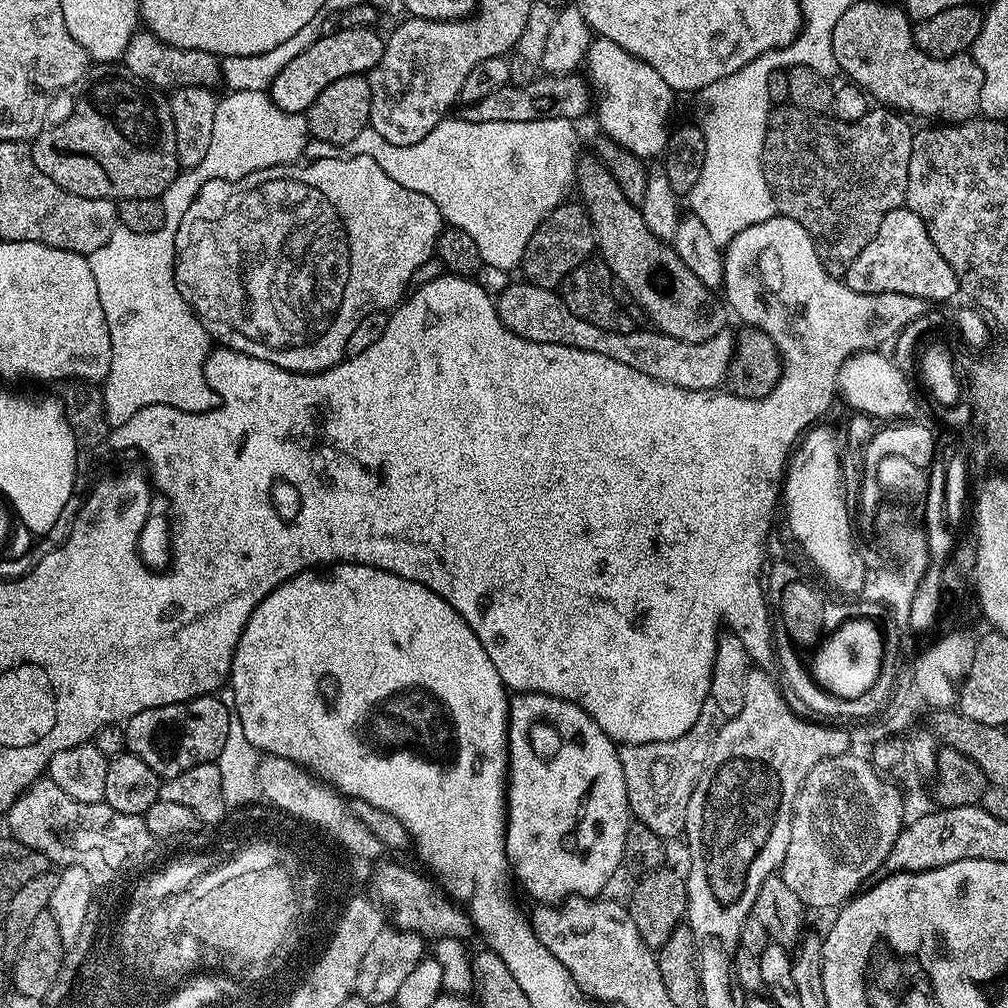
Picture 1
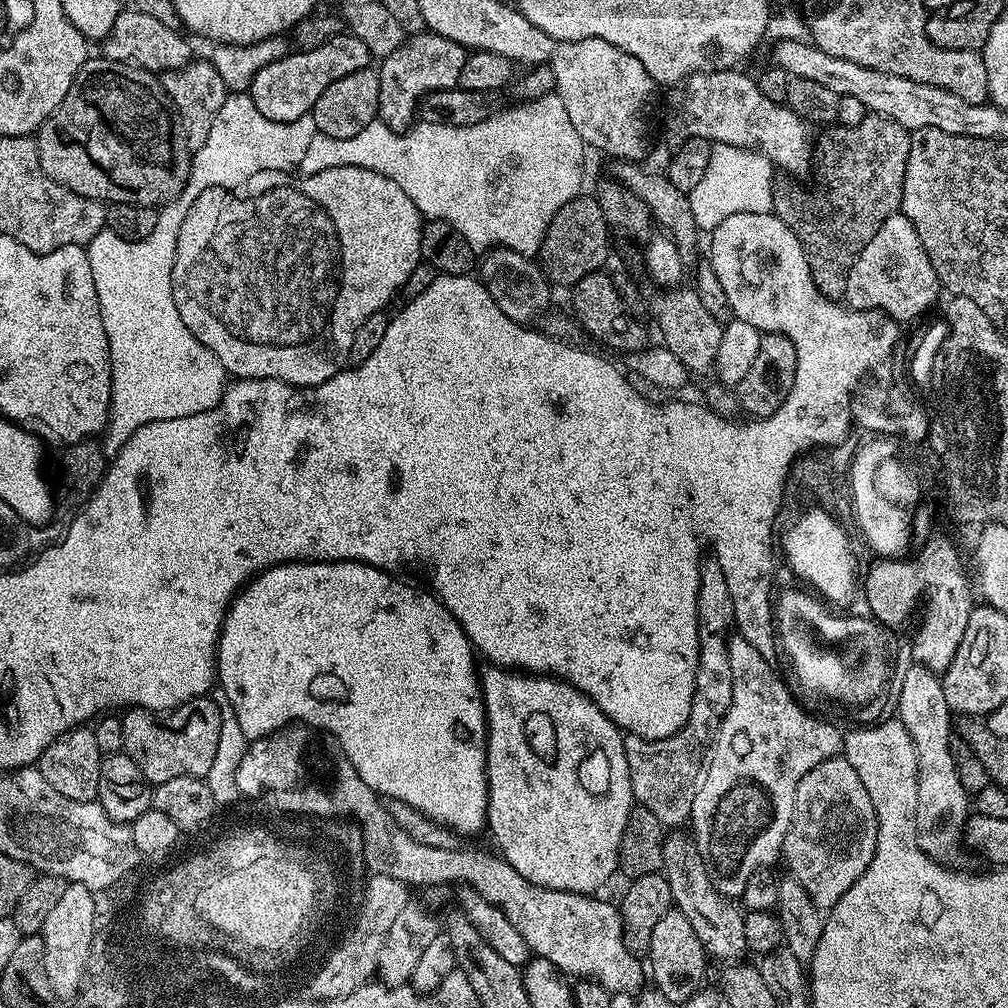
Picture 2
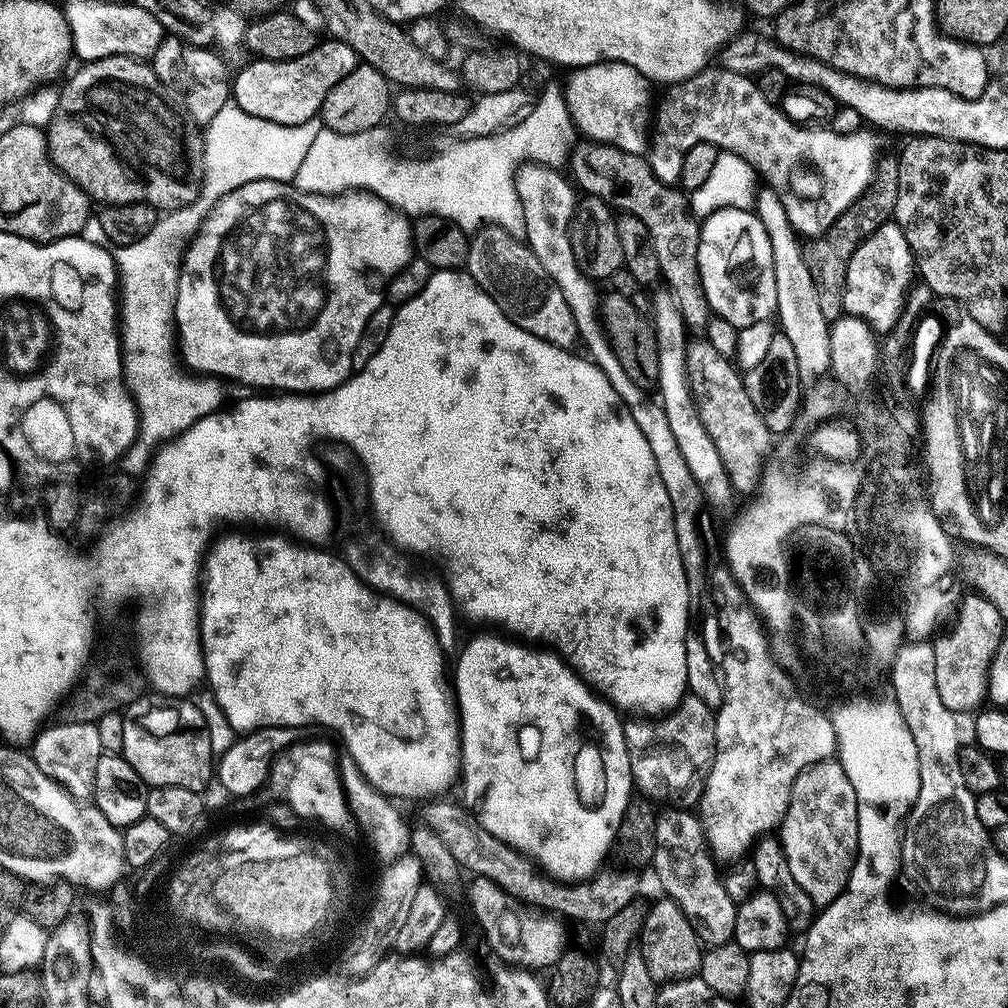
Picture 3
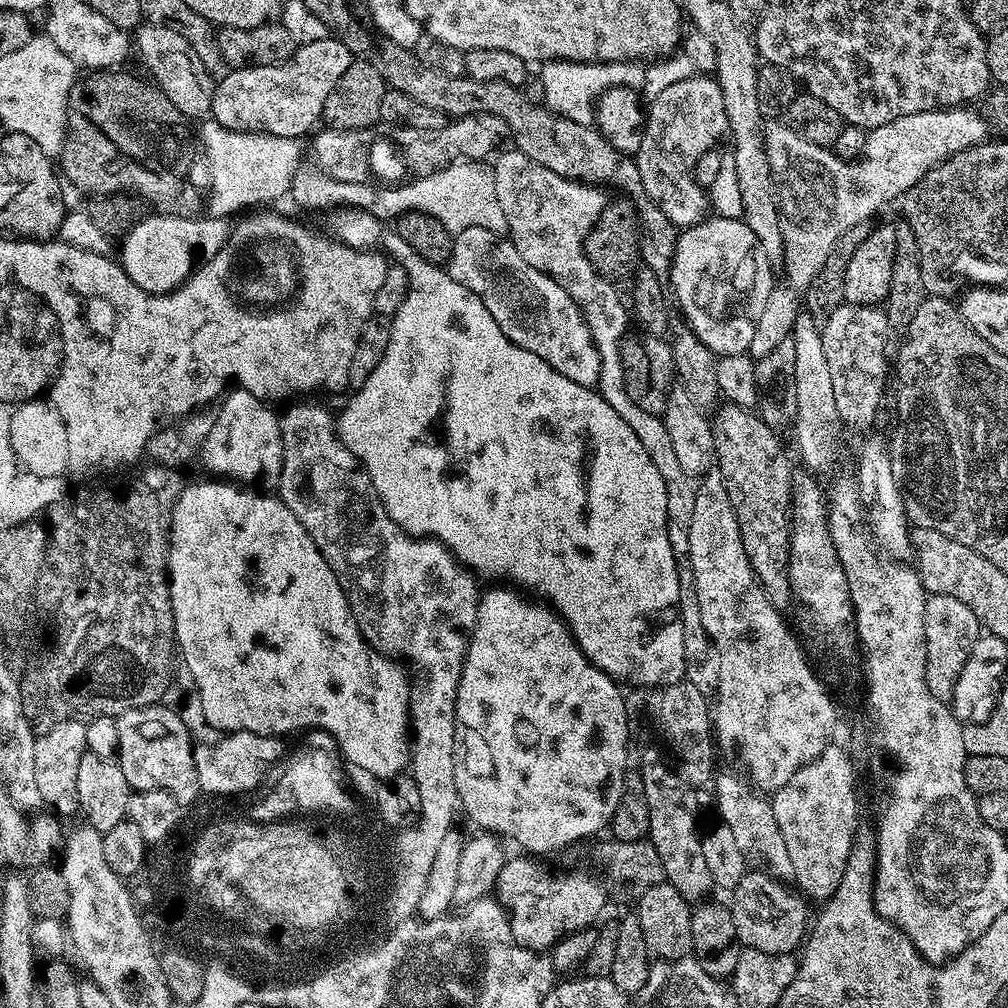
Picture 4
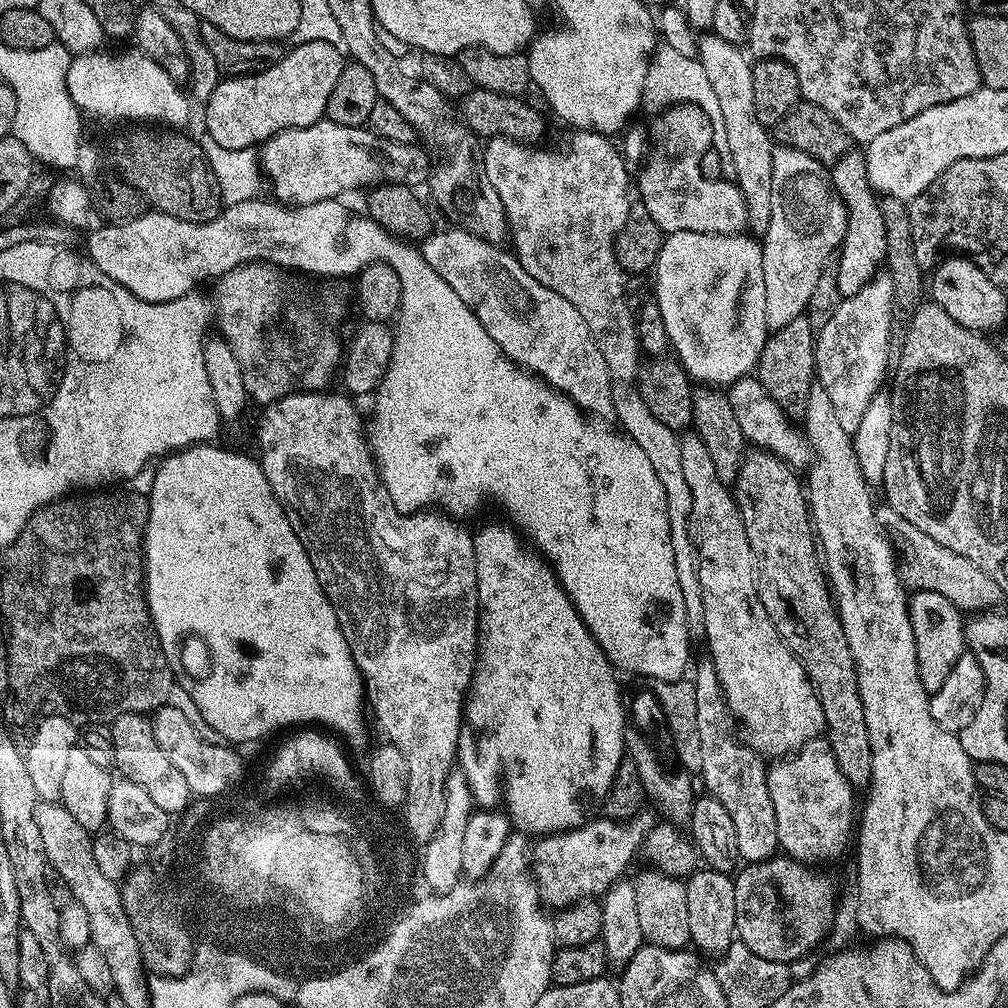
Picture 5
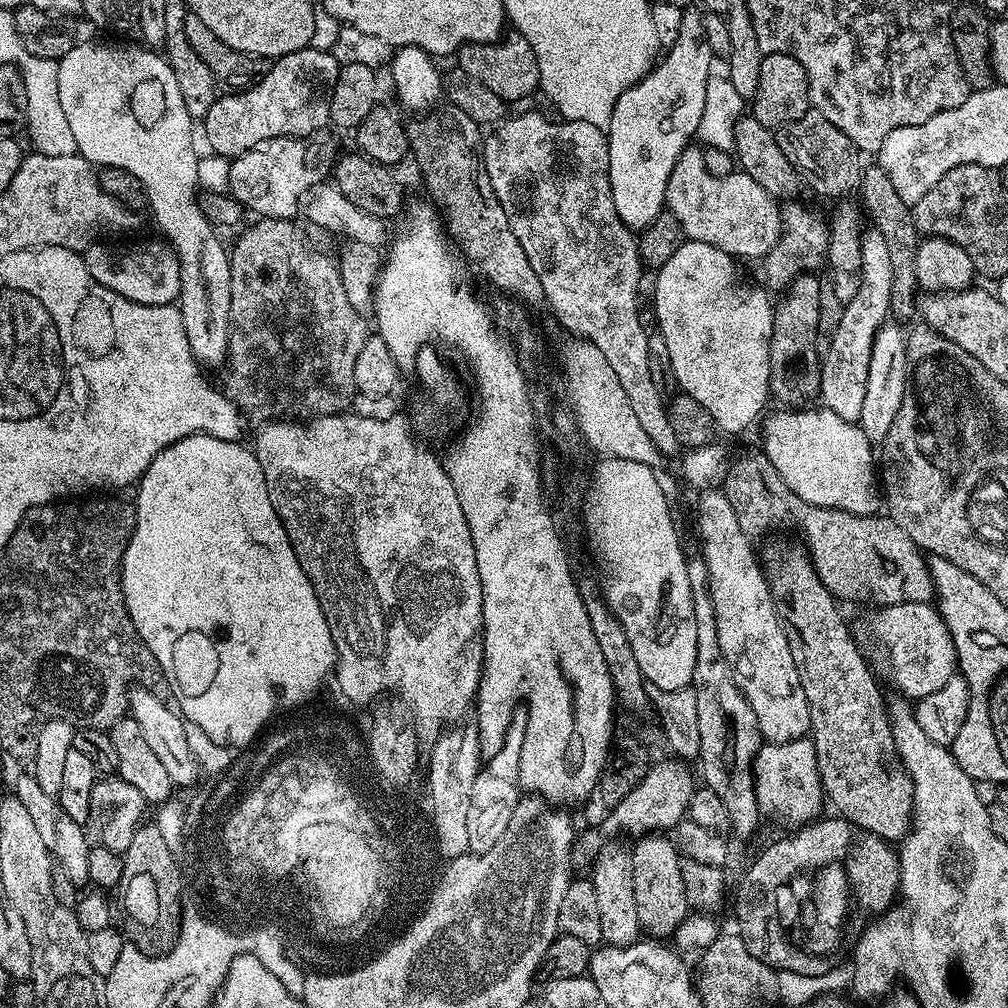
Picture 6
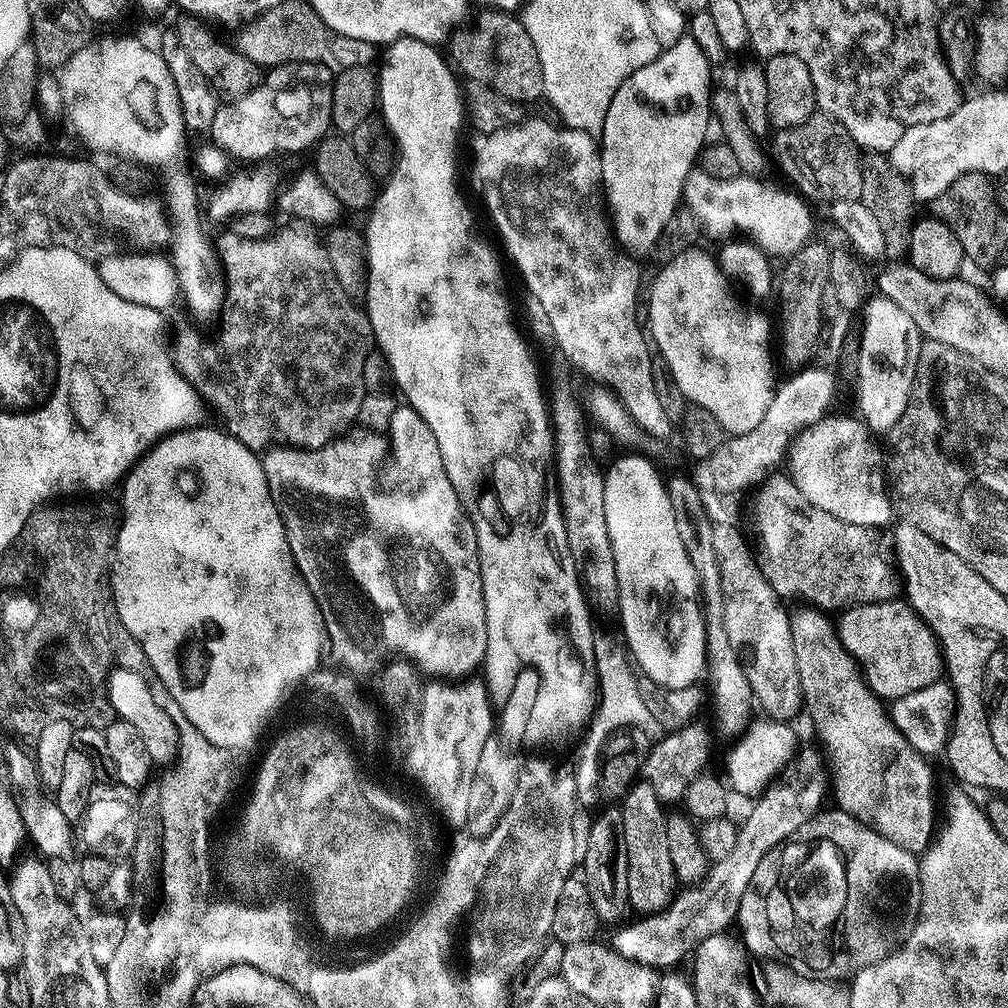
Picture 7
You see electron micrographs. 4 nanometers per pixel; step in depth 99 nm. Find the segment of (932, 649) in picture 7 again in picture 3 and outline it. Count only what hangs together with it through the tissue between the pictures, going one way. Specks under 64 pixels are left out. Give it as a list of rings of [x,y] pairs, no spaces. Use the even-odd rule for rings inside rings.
[[[979,594],[971,595],[965,595],[959,601],[954,613],[956,625],[949,632],[941,631],[932,644],[934,682],[938,685],[938,695],[942,697],[944,705],[957,714],[968,712],[971,708],[979,709],[979,704],[985,703],[988,694],[988,669],[1006,635],[1006,621],[994,602]]]

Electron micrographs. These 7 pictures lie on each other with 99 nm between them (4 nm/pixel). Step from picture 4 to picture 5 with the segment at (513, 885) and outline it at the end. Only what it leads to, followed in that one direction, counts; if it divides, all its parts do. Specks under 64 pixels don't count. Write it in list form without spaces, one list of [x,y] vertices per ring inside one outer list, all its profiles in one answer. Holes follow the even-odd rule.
[[[642,810],[628,820],[589,819],[578,828],[569,828],[566,832],[554,832],[545,835],[536,842],[532,854],[532,874],[536,877],[536,885],[540,887],[541,901],[549,909],[559,910],[579,900],[603,897],[604,891],[621,879],[628,868],[628,863],[641,851],[644,840],[654,827],[654,819],[648,810]]]

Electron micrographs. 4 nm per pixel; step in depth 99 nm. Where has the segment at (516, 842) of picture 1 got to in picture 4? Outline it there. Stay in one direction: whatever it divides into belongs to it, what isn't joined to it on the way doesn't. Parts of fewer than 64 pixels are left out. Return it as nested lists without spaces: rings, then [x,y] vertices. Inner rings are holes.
[[[492,586],[488,593],[479,597],[476,606],[476,625],[472,631],[472,637],[468,640],[468,649],[466,650],[466,658],[462,666],[462,674],[458,682],[458,694],[456,695],[456,761],[454,762],[454,782],[456,783],[456,799],[459,807],[477,824],[477,829],[487,830],[492,834],[499,834],[501,837],[509,836],[512,840],[517,840],[521,844],[523,851],[528,854],[540,854],[536,852],[556,852],[559,848],[564,848],[567,844],[576,844],[579,840],[584,840],[587,836],[596,836],[600,831],[607,829],[612,823],[614,814],[618,810],[618,802],[624,793],[624,773],[629,767],[628,764],[628,720],[630,721],[630,713],[626,703],[625,693],[620,693],[621,685],[613,680],[602,670],[598,670],[588,659],[586,654],[582,654],[582,650],[577,646],[576,639],[572,637],[572,631],[568,629],[567,624],[556,615],[555,611],[547,603],[537,602],[535,599],[529,598],[523,591],[517,590],[512,586]]]

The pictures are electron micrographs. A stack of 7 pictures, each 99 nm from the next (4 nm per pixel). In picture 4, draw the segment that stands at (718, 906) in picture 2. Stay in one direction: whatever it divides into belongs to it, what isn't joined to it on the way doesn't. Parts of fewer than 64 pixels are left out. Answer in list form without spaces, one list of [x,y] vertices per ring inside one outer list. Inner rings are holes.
[[[644,752],[640,756],[638,771],[642,786],[646,790],[646,806],[650,806],[650,826],[647,839],[658,850],[662,858],[667,883],[685,896],[689,902],[700,902],[708,891],[713,891],[710,866],[706,866],[706,857],[702,852],[702,827],[696,821],[696,796],[691,787],[675,771],[672,772],[660,761],[656,752]]]

